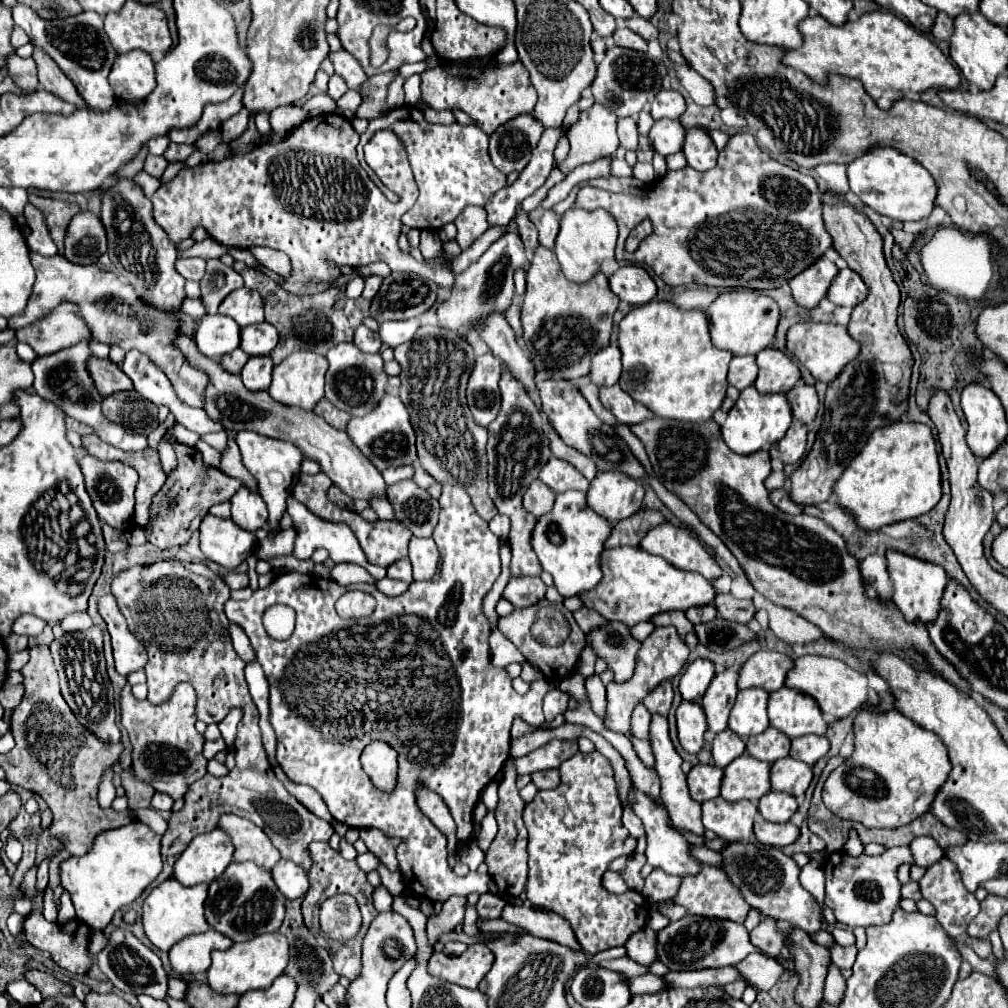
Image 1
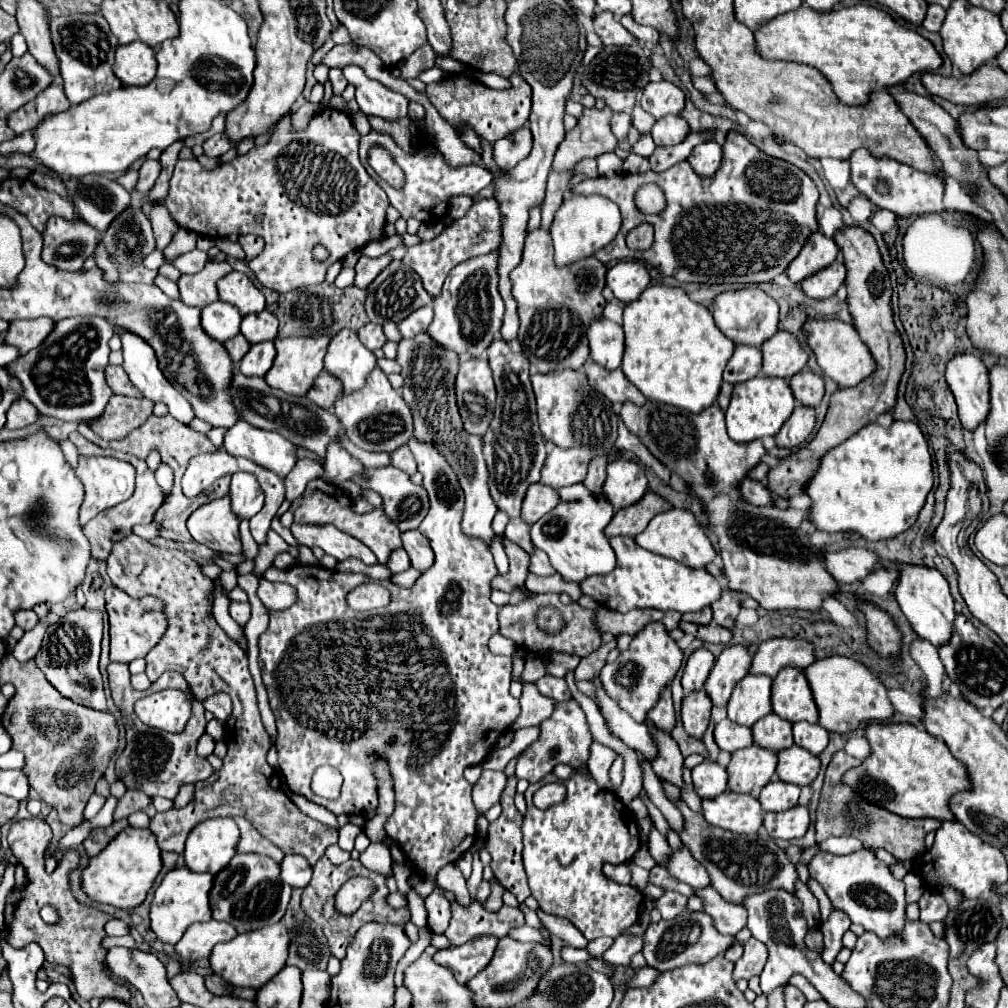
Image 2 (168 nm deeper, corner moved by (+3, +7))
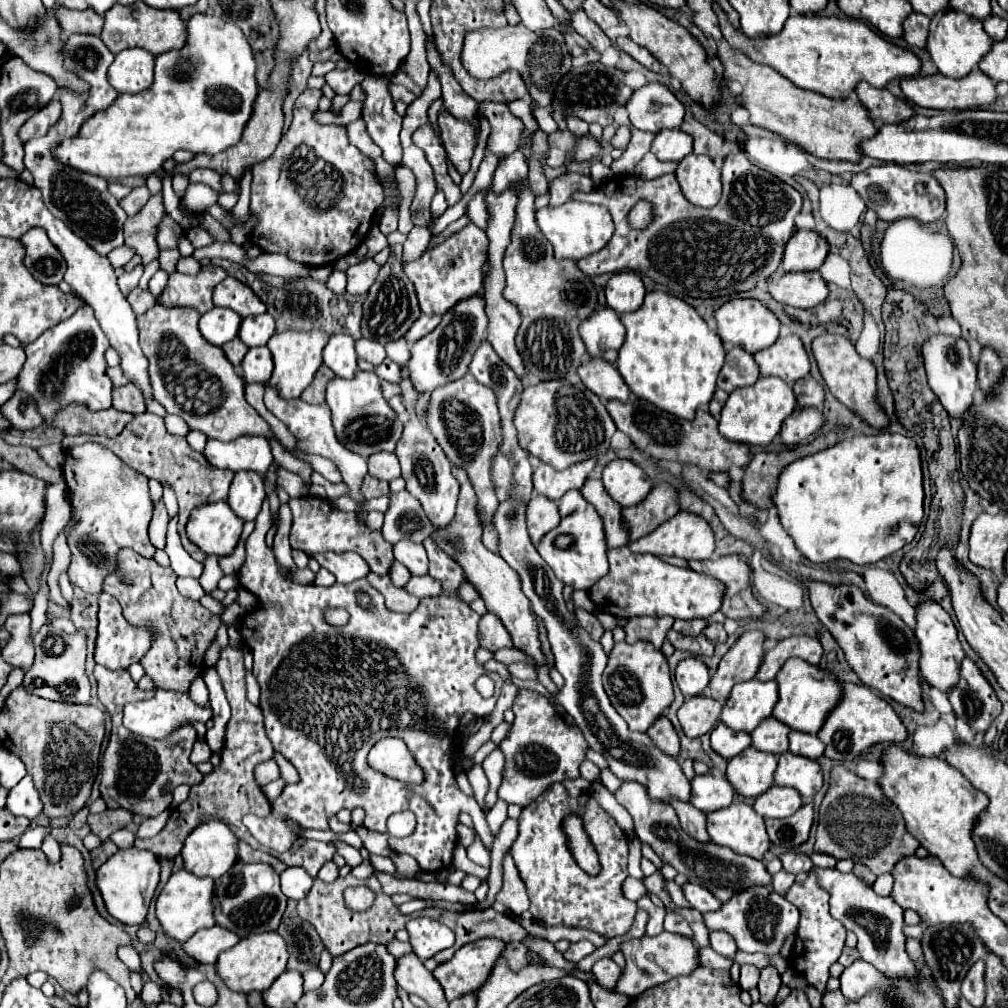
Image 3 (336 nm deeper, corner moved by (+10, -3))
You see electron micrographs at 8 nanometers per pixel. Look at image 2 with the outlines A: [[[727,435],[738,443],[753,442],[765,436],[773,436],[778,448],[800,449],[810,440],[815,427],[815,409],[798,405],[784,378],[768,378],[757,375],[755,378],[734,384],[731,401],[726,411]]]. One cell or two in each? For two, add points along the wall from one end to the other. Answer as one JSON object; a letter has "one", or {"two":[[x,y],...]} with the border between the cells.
{"A":{"two":[[797,404],[785,421],[774,437]]}}

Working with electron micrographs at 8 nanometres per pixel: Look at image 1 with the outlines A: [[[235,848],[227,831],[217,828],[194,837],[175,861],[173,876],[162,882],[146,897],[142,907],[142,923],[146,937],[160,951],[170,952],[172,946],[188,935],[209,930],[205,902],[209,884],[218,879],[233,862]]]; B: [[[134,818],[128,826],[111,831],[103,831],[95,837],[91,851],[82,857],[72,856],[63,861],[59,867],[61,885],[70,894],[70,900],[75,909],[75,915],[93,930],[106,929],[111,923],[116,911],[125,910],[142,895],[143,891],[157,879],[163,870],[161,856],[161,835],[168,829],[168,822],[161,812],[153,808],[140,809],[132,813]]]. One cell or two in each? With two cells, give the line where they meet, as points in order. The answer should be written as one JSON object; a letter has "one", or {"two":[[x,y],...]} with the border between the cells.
{"A":{"two":[[172,876],[187,886],[199,882],[206,882],[208,884]]},"B":{"two":[[134,817],[147,826],[160,835]]}}

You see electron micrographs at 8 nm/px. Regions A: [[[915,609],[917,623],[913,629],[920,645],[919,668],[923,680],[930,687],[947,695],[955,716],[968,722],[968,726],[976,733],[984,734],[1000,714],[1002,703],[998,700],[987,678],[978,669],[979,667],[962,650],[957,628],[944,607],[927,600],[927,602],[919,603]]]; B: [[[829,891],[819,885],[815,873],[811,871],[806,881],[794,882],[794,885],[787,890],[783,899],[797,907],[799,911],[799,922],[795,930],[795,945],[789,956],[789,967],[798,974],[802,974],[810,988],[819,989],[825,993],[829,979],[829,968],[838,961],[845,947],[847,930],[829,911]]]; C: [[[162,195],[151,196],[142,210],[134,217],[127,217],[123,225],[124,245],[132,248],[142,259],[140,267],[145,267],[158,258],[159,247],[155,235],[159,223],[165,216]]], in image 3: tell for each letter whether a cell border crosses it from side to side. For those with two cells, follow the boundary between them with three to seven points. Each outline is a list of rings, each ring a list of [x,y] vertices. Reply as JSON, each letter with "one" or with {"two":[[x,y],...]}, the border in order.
{"A":{"two":[[966,657],[961,661],[958,679],[948,695]]},"B":"one","C":"one"}

